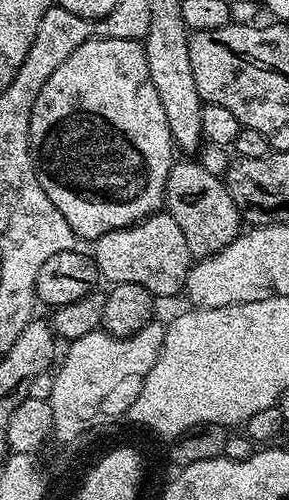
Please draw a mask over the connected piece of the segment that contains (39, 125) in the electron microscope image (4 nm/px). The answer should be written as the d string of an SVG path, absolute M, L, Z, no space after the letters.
M92 37L90 41L84 41L43 83L43 91L39 91L39 99L35 99L35 107L31 107L31 131L29 132L29 148L33 151L33 166L37 172L39 183L43 191L47 191L47 199L59 207L59 215L67 219L67 227L78 239L87 239L92 243L98 237L107 235L107 231L122 229L141 221L144 217L158 212L165 204L165 188L167 187L167 175L175 160L175 146L171 127L167 127L167 114L163 111L163 103L159 103L159 94L155 91L155 83L151 83L151 71L147 71L147 55L144 44L131 39L107 39L106 37Z

